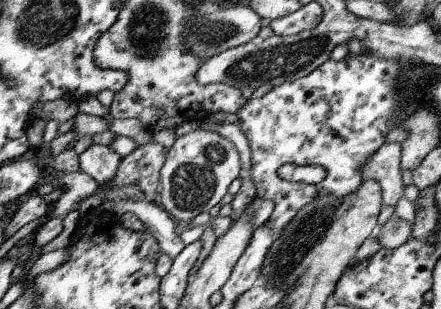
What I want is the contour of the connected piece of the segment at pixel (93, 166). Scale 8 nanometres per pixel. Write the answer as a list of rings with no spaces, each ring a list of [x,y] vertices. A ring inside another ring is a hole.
[[[91,145],[79,155],[79,170],[92,176],[97,186],[110,186],[122,157],[115,150],[102,145]]]

